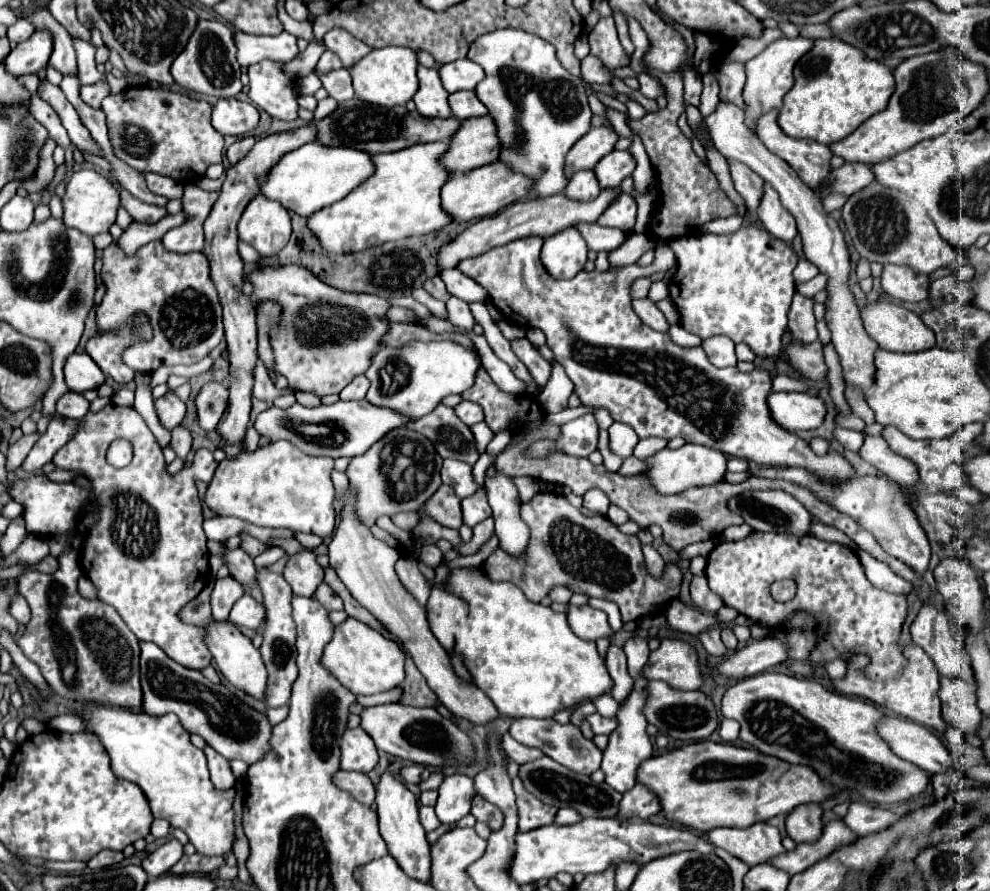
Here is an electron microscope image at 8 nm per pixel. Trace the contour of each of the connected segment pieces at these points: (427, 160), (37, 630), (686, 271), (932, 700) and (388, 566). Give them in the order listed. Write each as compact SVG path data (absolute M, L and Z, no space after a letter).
M445 142L415 144L407 150L373 156L375 174L355 188L349 196L333 202L309 218L309 228L321 240L321 246L335 254L361 252L375 244L407 236L441 230L453 218L441 208L441 186L451 176L443 166Z
M69 546L59 558L59 572L25 572L19 578L19 592L29 602L33 616L17 644L41 668L43 678L59 696L141 710L139 640L109 604L79 594L77 580L83 576L79 566L79 552Z
M741 226L737 232L733 232L733 234L723 234L723 236L717 236L717 234L705 234L705 236L699 236L699 238L695 238L695 236L681 236L681 238L675 238L675 240L671 240L671 244L669 244L671 248L673 248L673 252L675 252L675 260L677 260L677 272L671 276L671 280L669 280L669 296L671 296L671 300L673 300L673 304L677 306L677 312L679 312L679 324L687 330L687 332L691 332L691 334L697 334L699 338L711 338L711 336L717 336L717 334L723 334L723 336L729 336L735 344L747 344L757 356L761 356L761 358L771 358L771 356L775 356L775 358L785 358L787 362L789 362L789 366L799 374L799 378L803 378L803 380L809 380L809 382L823 382L825 378L827 378L827 364L825 364L825 360L823 360L823 344L821 342L813 342L813 344L805 344L805 342L799 342L799 340L791 340L787 346L783 344L783 334L785 334L785 330L787 330L787 312L789 312L789 306L791 306L791 298L793 298L793 294L795 294L795 280L793 280L793 270L795 270L795 266L797 266L797 262L799 262L799 258L797 258L797 254L793 252L793 248L789 246L789 244L785 244L785 242L781 242L781 240L775 240L769 232L765 232L765 230L761 230L761 228L755 228L755 226Z
M907 646L907 648L903 648L903 654L907 658L907 668L895 680L867 680L861 674L861 670L869 664L869 660L865 656L853 656L849 662L849 668L847 668L847 676L843 680L833 680L833 686L841 694L867 698L867 700L875 702L877 706L887 708L893 714L899 714L903 718L911 718L923 726L944 732L946 724L941 718L941 704L939 704L939 696L937 696L939 672L937 672L933 660L919 646Z
M351 488L343 494L343 512L341 512L341 524L337 526L331 542L329 542L329 566L335 568L341 582L349 588L349 592L363 604L367 610L373 612L373 616L379 616L383 624L387 624L387 630L399 632L403 636L403 644L407 644L407 652L411 652L411 658L415 660L419 672L425 676L429 688L439 696L441 704L453 712L459 718L469 720L471 724L489 724L499 718L499 712L493 708L491 700L471 682L459 680L455 676L453 664L445 652L445 648L439 644L439 640L433 636L427 612L423 606L417 604L417 600L405 592L403 584L399 582L395 574L395 562L399 560L399 552L389 548L385 542L377 540L367 526L355 524L351 520L351 512L347 512L347 496L353 496Z

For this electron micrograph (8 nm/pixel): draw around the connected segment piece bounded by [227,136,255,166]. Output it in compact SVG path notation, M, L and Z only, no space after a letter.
M249 136L249 138L243 138L243 140L235 142L235 144L231 144L231 146L229 146L229 150L227 150L229 164L231 164L231 166L235 166L241 158L245 158L245 156L249 154L249 150L253 148L253 144L255 144L255 140L253 140L251 136Z

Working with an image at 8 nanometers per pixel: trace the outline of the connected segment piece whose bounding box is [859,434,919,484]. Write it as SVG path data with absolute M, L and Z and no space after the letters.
M865 434L865 442L859 448L859 456L873 464L881 474L893 478L901 484L915 484L919 474L915 464L911 464L907 458L901 458L899 454L891 452L889 444L881 436L869 436Z

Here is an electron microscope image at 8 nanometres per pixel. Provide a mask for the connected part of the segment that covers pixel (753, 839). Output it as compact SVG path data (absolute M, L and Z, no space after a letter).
M757 822L749 828L715 828L707 834L715 846L725 848L749 866L763 864L771 856L785 852L779 828L767 822Z

